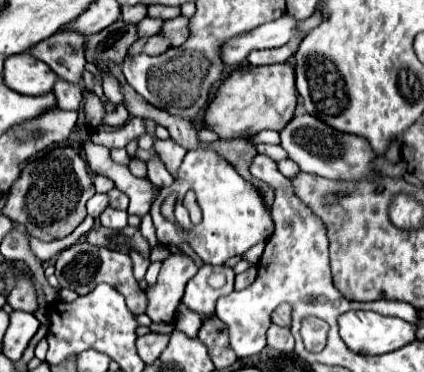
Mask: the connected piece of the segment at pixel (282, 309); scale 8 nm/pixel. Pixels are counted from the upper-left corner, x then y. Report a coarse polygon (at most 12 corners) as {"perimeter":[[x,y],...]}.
{"perimeter":[[278,306],[272,312],[272,322],[278,326],[290,326],[292,308]]}

